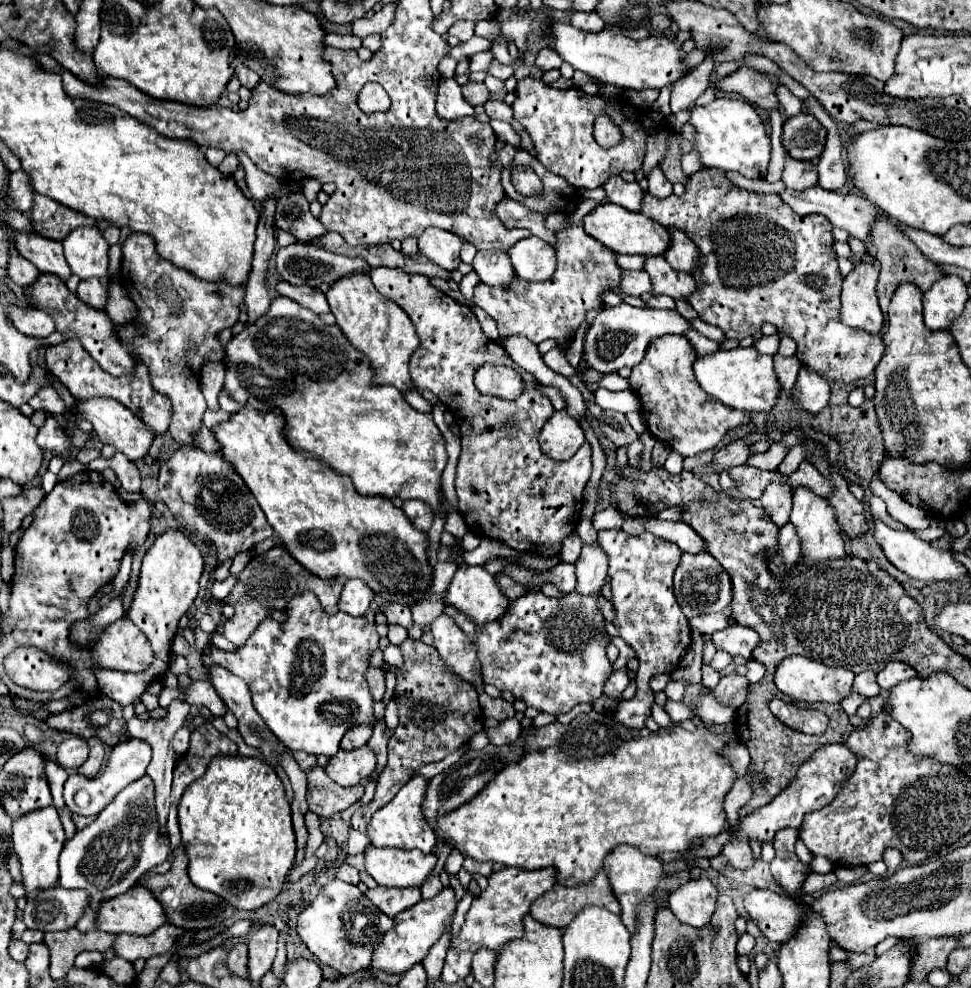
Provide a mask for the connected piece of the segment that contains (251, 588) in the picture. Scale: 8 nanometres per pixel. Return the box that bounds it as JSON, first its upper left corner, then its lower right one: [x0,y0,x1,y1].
[221,546,343,646]

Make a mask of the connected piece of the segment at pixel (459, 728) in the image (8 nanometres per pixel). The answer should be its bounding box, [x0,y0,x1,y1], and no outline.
[351,638,483,832]

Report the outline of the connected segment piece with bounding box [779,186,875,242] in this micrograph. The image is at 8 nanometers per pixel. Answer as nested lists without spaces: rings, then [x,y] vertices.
[[[813,186],[813,188],[803,190],[803,192],[785,188],[779,194],[779,198],[783,202],[787,202],[787,206],[791,206],[791,210],[797,212],[797,214],[801,214],[801,216],[807,216],[807,214],[823,214],[823,216],[827,216],[835,228],[841,228],[849,236],[859,238],[863,242],[867,240],[869,226],[871,226],[871,222],[875,218],[875,206],[865,196],[861,196],[861,194],[847,194],[847,196],[843,196],[839,192],[829,192],[829,190],[823,190],[819,186]]]

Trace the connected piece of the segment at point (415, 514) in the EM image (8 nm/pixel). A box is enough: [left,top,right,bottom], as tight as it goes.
[403,500,433,532]

